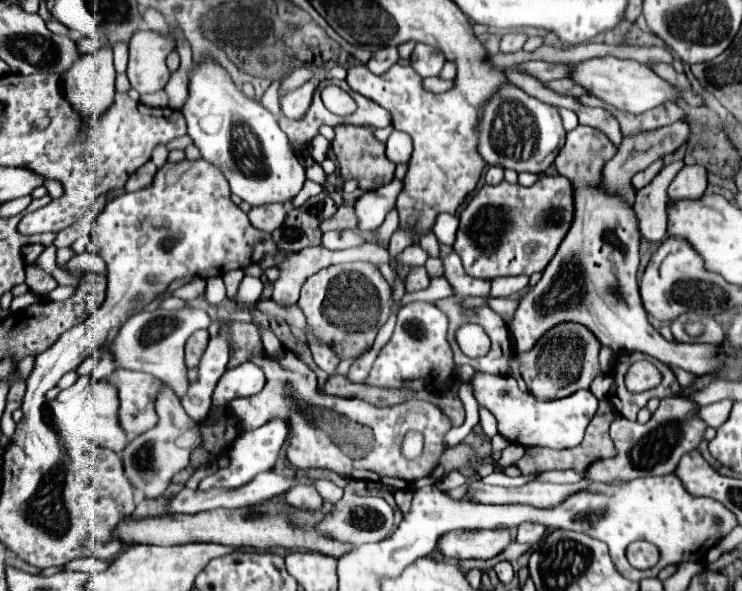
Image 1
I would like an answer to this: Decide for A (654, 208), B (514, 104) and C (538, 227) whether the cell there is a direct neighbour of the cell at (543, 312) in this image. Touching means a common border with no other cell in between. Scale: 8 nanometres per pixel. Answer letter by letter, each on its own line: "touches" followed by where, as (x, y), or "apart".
A: touches (637, 221)
B: touches (560, 147)
C: touches (572, 219)

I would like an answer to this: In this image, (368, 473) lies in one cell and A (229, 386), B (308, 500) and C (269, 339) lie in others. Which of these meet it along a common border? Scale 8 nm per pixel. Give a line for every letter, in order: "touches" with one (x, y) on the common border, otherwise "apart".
A: touches (251, 394)
B: apart
C: touches (273, 356)

